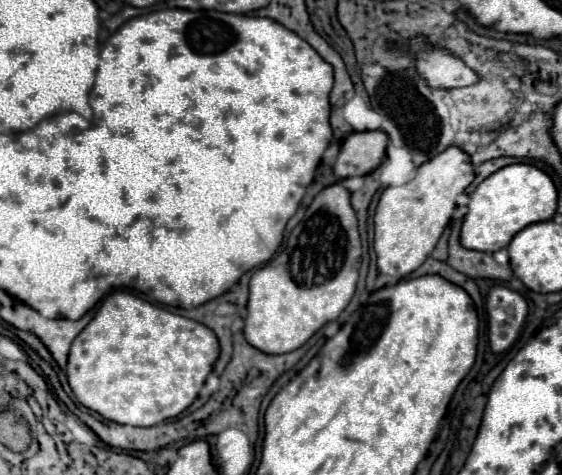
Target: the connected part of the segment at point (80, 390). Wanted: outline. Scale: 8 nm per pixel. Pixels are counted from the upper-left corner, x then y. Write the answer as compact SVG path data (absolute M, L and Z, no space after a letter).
M114 291L102 301L96 317L74 339L72 361L68 359L66 375L70 389L84 407L114 423L152 427L164 419L174 419L194 403L218 359L218 351L218 339L206 325L156 307L132 293Z

